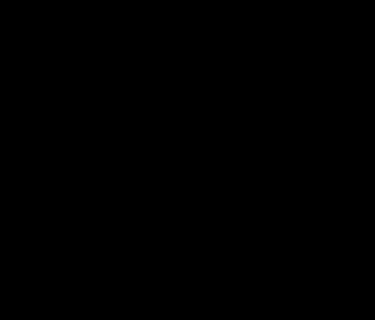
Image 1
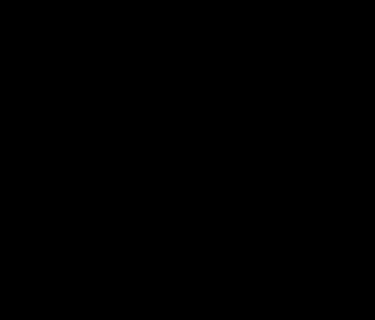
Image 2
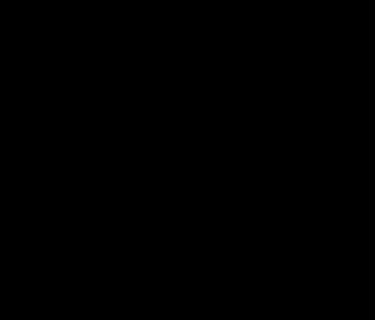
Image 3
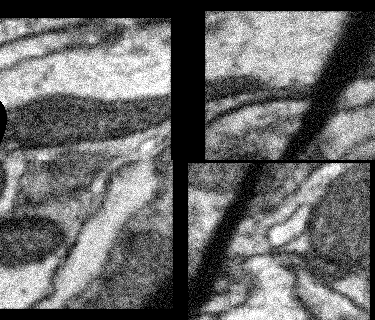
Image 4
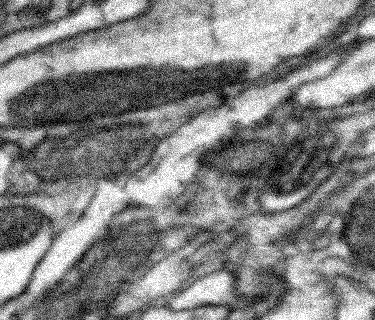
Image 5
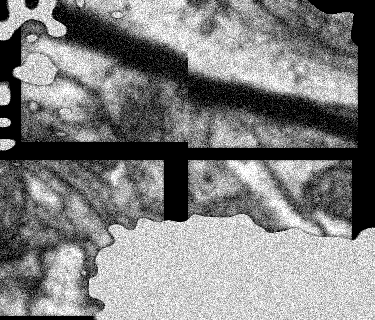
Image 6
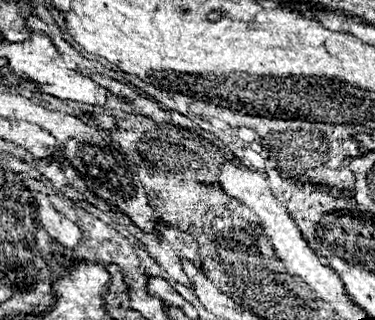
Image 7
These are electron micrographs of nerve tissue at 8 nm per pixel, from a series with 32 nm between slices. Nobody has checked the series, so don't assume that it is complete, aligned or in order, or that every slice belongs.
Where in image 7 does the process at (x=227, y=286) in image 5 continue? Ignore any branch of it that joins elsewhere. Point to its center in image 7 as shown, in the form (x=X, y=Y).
(x=156, y=287)

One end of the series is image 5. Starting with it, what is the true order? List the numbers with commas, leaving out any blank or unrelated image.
5, 4, 7, 6

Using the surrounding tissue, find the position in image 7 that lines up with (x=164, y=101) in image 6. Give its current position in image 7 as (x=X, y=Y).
(x=131, y=165)

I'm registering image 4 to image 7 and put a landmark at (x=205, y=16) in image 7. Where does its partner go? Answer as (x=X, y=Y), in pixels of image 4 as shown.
(x=148, y=50)

